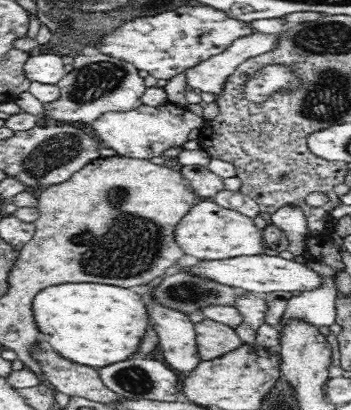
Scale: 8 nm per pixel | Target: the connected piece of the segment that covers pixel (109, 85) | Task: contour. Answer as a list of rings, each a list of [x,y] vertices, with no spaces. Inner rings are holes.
[[[87,50],[77,55],[72,65],[73,70],[57,84],[60,89],[59,98],[42,104],[45,109],[42,117],[50,123],[89,124],[105,112],[127,112],[141,106],[141,96],[145,93],[146,85],[144,79],[139,77],[136,65],[129,64],[129,61],[121,60],[120,57]]]

